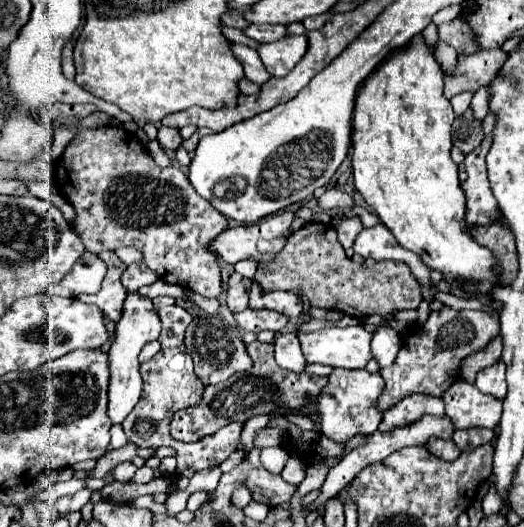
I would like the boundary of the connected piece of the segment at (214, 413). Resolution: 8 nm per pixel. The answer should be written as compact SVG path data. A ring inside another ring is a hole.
M251 343L247 345L247 351L253 359L253 367L245 373L233 375L223 383L209 385L203 391L203 401L195 407L181 409L171 419L171 437L179 441L199 441L201 437L229 425L231 421L247 421L255 415L273 415L279 411L281 403L287 403L297 413L303 413L305 395L313 397L313 405L317 403L317 395L327 383L327 377L315 377L307 373L291 373L287 369L281 369L273 359L273 345L271 343Z

